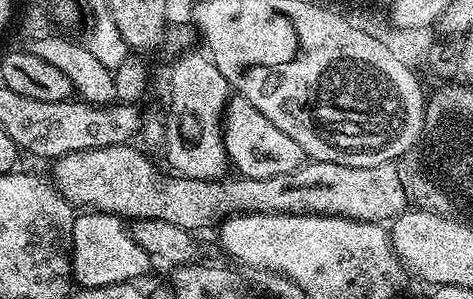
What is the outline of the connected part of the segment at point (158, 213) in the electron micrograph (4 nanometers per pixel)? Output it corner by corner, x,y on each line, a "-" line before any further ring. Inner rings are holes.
126,144
94,148
92,151
71,152
60,156
52,165
51,180
60,196
66,198
72,207
79,210
107,212
128,221
157,220
172,223
188,230
207,228
218,225
229,216
237,216
240,212
315,212
319,216
340,216
361,222
383,224
408,211
409,197
404,173
395,169
394,163
377,166
341,166
337,162
321,162
311,160
305,162
297,170
277,174
277,178
249,178
239,176
222,180
188,180
186,176
170,174
158,176
155,168
147,158
146,151
138,152

